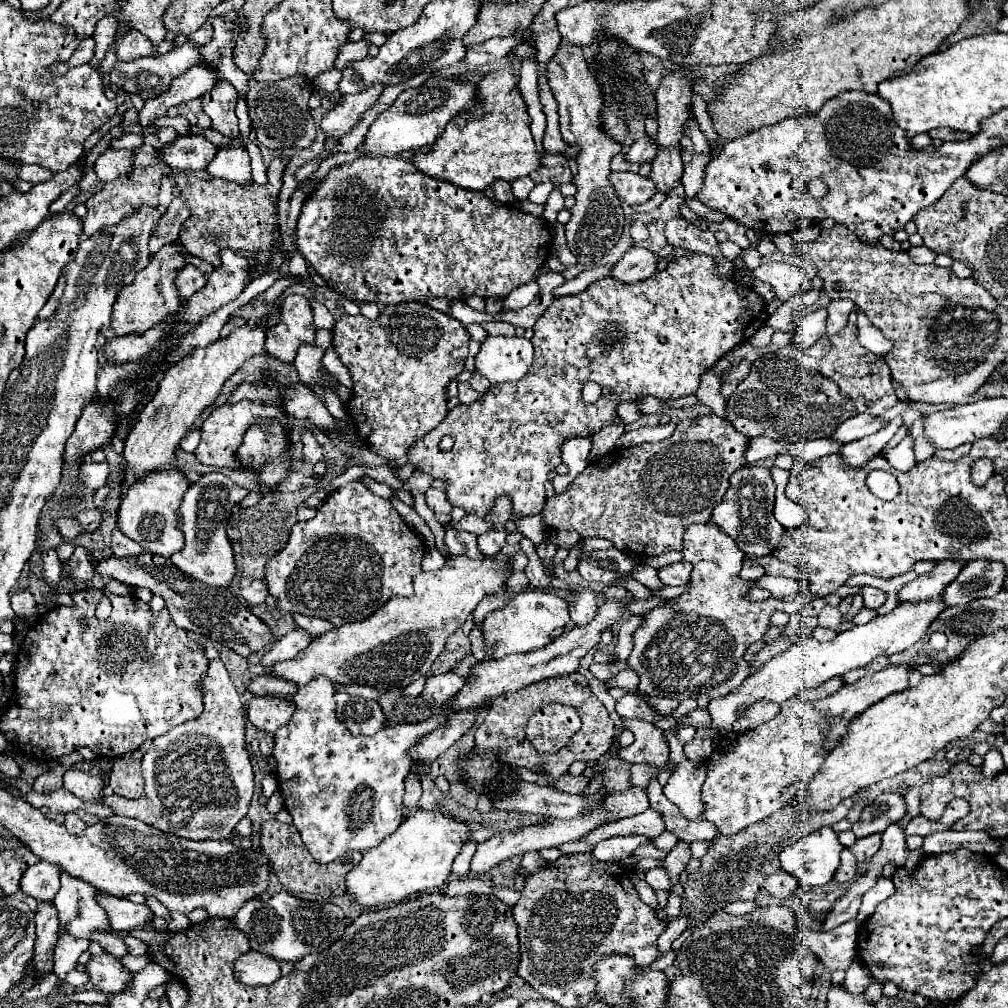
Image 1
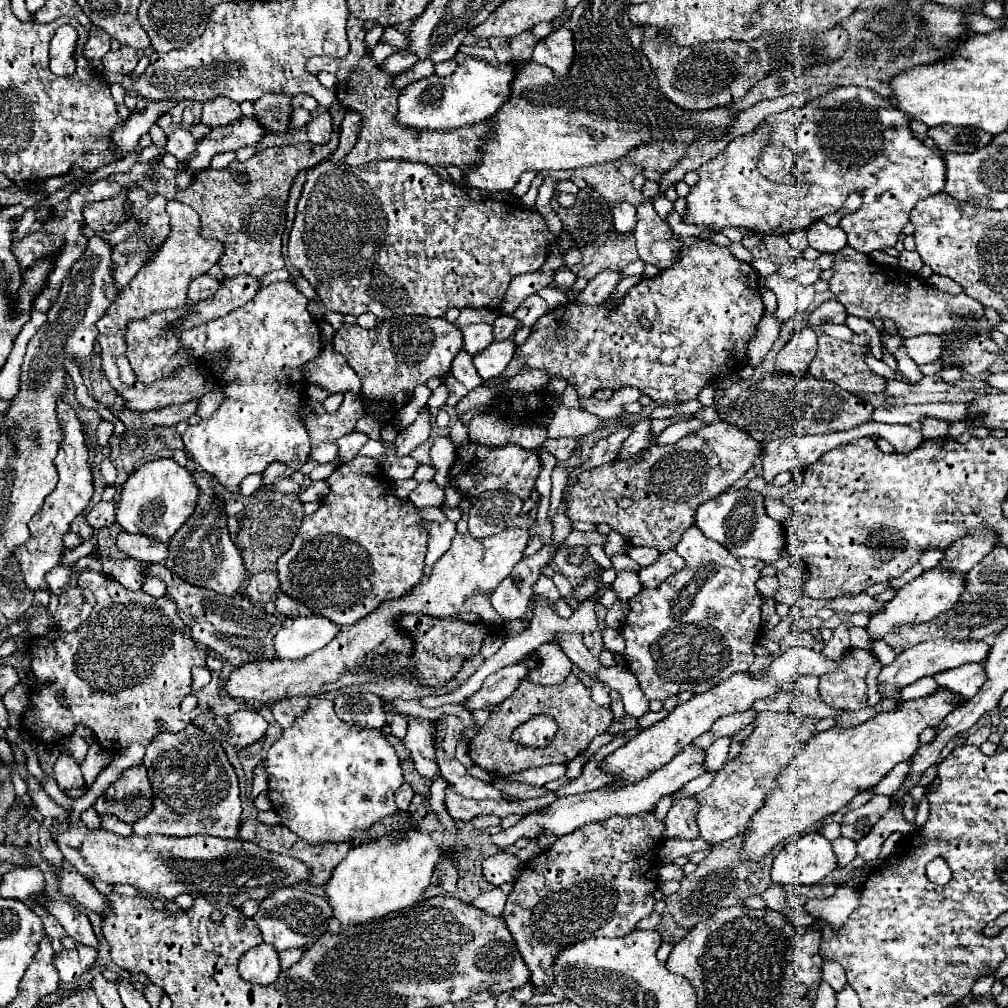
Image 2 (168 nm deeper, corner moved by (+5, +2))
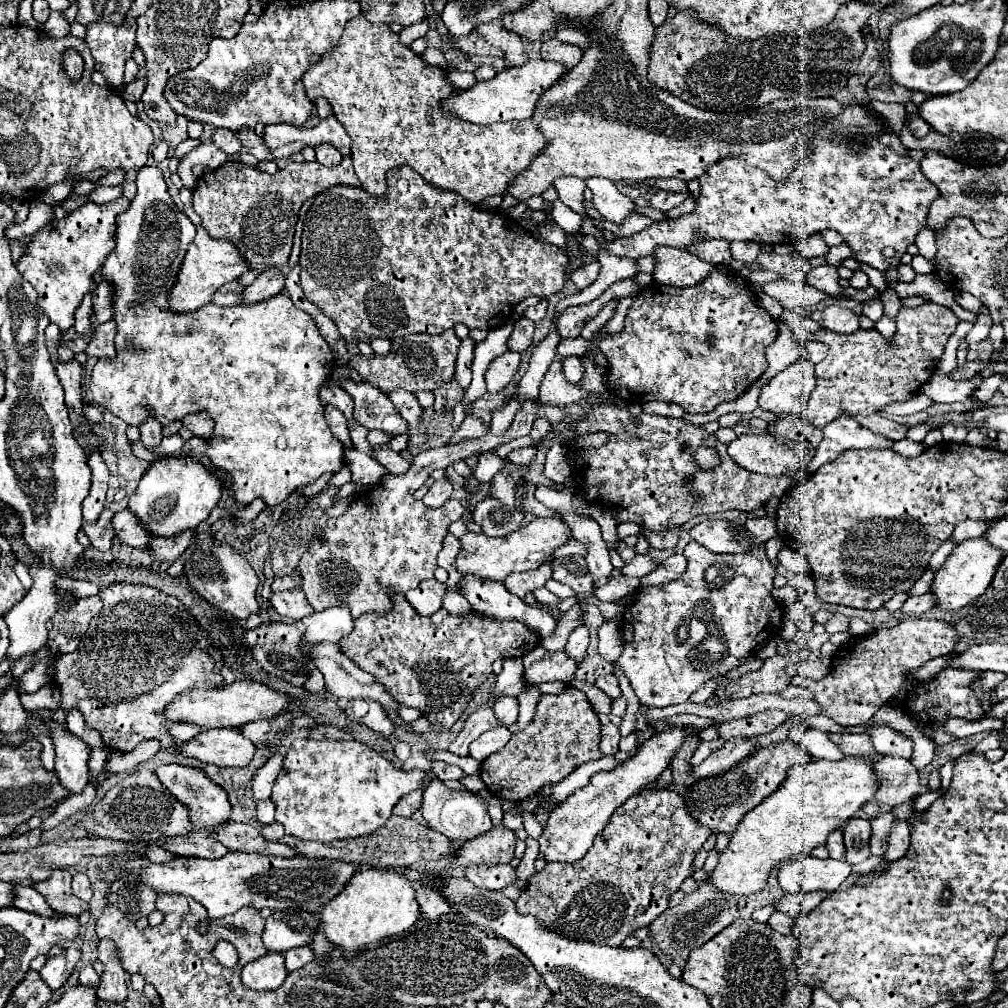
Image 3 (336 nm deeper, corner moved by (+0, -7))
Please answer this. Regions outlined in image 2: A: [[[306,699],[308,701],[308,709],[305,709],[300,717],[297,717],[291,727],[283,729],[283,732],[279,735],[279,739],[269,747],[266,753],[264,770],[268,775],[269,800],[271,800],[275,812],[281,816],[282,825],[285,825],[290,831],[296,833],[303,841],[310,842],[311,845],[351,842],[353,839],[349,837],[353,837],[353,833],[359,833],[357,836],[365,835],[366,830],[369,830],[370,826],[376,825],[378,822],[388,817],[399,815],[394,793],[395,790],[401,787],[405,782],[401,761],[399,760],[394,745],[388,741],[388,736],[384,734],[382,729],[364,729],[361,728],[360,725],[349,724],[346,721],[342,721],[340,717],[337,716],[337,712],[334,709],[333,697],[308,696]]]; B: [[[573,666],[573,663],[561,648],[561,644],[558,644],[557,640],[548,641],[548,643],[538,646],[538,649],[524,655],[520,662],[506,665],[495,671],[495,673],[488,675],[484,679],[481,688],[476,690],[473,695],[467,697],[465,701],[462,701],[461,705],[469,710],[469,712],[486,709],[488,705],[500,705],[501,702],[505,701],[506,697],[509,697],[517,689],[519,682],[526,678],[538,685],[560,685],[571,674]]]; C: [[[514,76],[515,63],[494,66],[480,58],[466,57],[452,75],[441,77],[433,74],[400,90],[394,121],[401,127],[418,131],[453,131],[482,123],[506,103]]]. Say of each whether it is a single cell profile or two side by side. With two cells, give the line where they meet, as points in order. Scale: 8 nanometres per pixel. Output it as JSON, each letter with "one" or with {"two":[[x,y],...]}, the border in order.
{"A":"one","B":{"two":[[521,661],[529,661],[532,664],[526,673],[526,677]]},"C":"one"}

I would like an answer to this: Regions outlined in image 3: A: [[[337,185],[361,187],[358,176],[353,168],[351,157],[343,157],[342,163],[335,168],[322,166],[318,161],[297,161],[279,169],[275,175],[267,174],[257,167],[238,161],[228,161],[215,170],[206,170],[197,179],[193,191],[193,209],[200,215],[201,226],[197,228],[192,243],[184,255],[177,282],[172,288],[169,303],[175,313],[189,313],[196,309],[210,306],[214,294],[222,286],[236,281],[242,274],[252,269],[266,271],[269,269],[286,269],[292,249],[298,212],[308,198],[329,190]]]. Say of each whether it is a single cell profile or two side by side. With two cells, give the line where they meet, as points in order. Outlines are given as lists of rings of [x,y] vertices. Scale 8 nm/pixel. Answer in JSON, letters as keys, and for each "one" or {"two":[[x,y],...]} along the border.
{"A":{"two":[[201,224],[212,237],[224,237],[227,239],[247,261],[251,269]]}}

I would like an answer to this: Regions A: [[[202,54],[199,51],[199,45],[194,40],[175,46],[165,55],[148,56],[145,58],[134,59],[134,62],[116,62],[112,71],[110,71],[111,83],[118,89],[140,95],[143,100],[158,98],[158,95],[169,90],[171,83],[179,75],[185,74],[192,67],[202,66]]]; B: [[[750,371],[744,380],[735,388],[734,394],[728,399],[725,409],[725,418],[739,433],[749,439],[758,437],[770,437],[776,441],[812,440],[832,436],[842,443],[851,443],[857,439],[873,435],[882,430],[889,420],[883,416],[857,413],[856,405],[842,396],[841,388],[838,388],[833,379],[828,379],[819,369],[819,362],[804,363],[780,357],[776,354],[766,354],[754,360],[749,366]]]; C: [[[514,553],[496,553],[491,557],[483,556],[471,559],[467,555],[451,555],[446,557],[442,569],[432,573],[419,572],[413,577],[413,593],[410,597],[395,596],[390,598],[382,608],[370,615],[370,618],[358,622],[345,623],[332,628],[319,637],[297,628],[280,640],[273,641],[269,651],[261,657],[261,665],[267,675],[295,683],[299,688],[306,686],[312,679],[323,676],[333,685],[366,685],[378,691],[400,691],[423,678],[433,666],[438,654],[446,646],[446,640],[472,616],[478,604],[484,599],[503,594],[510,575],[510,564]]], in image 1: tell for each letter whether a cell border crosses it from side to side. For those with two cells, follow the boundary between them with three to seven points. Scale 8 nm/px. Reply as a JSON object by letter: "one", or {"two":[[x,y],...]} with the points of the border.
{"A":"one","B":{"two":[[857,414],[846,419],[831,435]]},"C":{"two":[[315,637],[291,659],[274,662],[265,670]]}}

